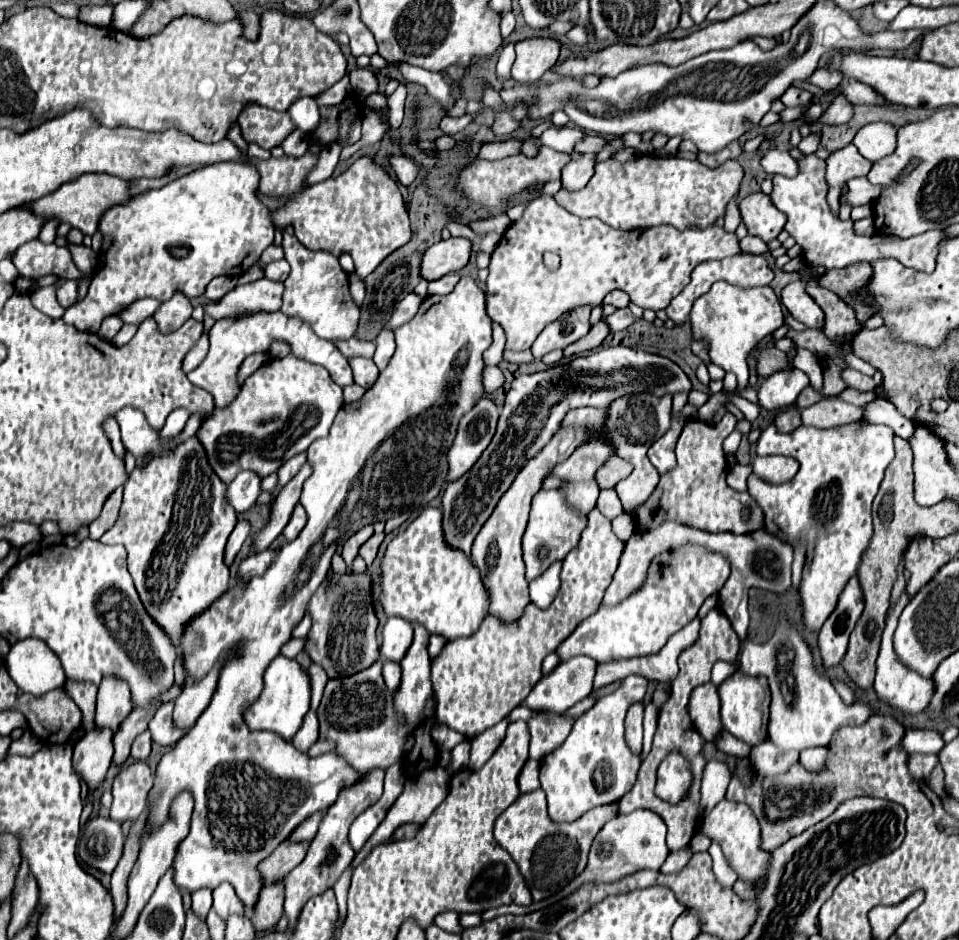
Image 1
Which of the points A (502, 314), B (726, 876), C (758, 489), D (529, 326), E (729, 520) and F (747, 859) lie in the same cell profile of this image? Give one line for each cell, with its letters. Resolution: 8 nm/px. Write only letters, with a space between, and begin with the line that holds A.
A D
B
C
E
F

